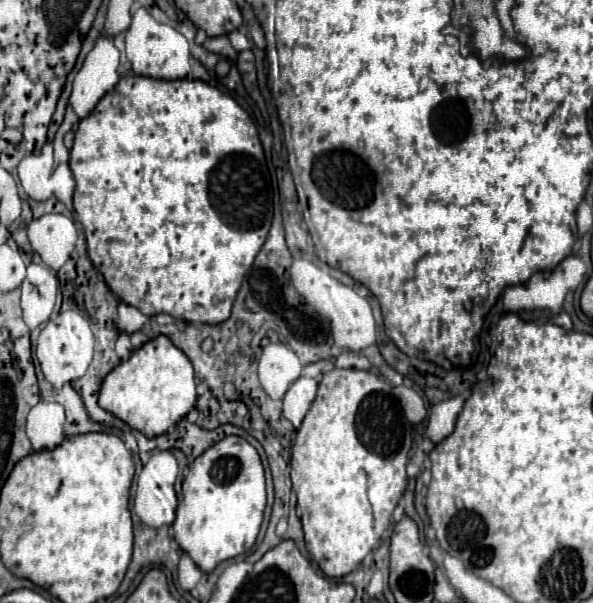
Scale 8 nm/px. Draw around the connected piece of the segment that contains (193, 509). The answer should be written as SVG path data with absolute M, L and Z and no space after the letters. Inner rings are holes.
M231 435L227 439L221 439L219 443L215 443L215 447L209 447L203 455L199 455L199 459L189 465L189 473L183 479L183 501L177 507L177 517L173 521L175 541L185 553L189 553L189 557L203 573L211 573L221 561L237 557L253 547L263 523L265 501L265 475L257 449L243 437Z

